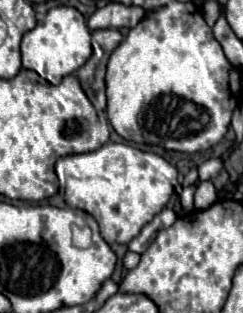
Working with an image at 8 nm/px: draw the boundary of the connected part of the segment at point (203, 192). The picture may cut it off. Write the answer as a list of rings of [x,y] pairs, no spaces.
[[[200,182],[194,194],[194,208],[196,210],[204,210],[210,208],[214,202],[218,200],[218,192],[214,188],[212,182]]]

